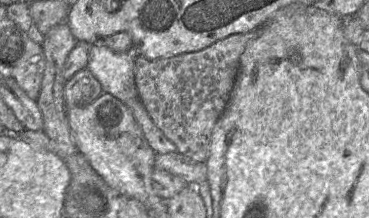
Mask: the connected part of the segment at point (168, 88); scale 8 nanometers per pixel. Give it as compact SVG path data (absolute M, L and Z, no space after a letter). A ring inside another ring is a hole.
M259 30L233 34L210 46L172 57L148 59L138 55L134 73L138 97L156 126L172 141L179 153L205 162L211 133L223 113L234 87L240 57Z

